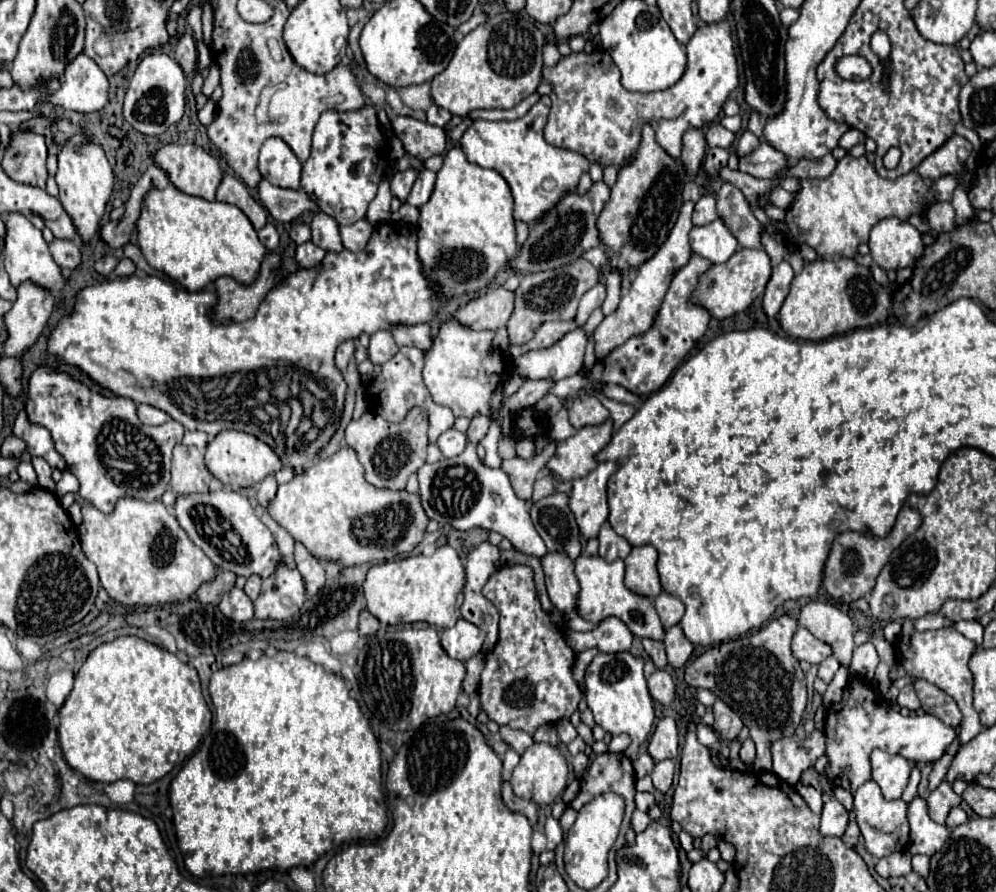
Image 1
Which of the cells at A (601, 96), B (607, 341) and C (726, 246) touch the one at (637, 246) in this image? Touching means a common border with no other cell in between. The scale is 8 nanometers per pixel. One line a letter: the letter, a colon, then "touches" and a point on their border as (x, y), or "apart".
A: touches (655, 140)
B: touches (665, 239)
C: apart

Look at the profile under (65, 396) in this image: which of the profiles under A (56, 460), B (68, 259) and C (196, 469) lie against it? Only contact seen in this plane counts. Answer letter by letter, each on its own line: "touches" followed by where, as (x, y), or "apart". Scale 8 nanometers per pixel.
A: touches (50, 433)
B: apart
C: touches (171, 463)

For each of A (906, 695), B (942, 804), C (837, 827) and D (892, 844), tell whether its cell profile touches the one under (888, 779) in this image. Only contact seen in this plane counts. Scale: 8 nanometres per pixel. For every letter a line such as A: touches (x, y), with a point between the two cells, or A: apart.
A: apart
B: apart
C: apart
D: touches (881, 792)

